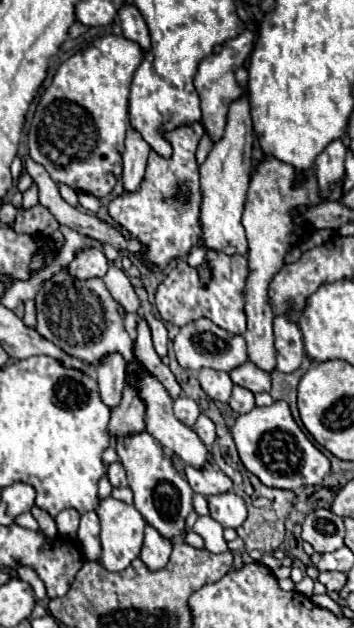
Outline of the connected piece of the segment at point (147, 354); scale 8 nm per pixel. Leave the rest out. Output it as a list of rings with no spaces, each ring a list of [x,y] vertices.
[[[144,317],[138,319],[138,327],[136,327],[138,335],[134,339],[134,361],[148,373],[148,375],[154,375],[164,387],[166,391],[172,395],[172,397],[178,397],[182,393],[176,377],[172,375],[172,371],[162,365],[160,357],[156,355],[154,347],[152,347],[152,339],[150,339],[150,327],[146,323]]]

